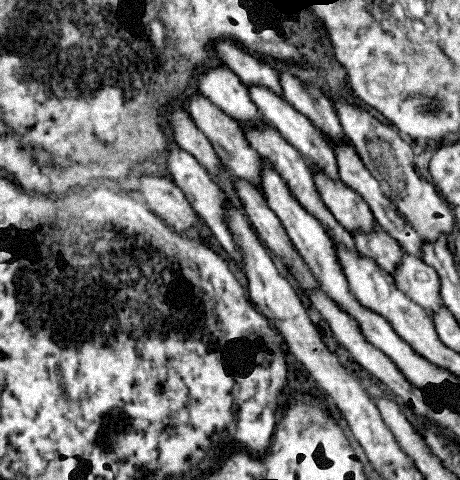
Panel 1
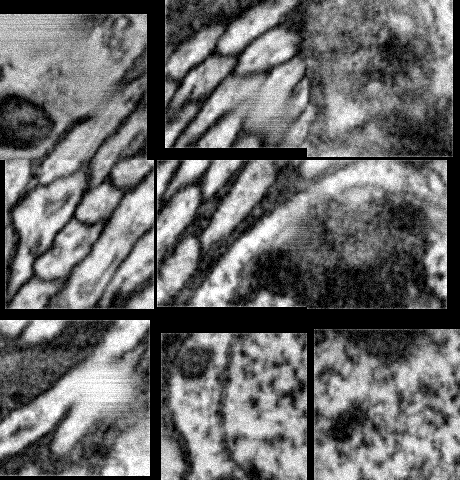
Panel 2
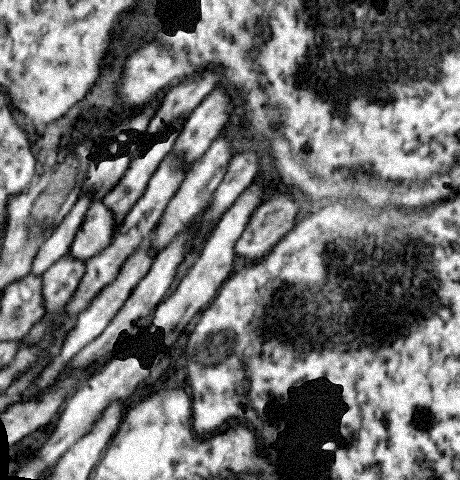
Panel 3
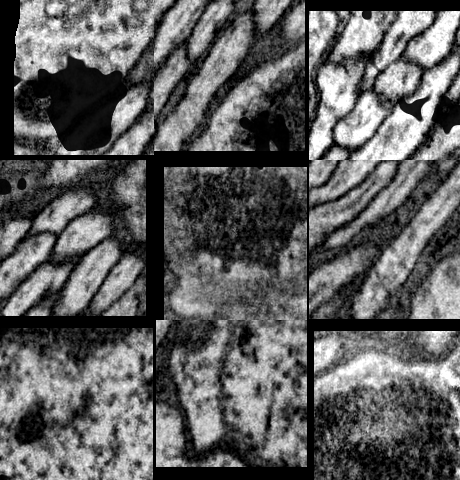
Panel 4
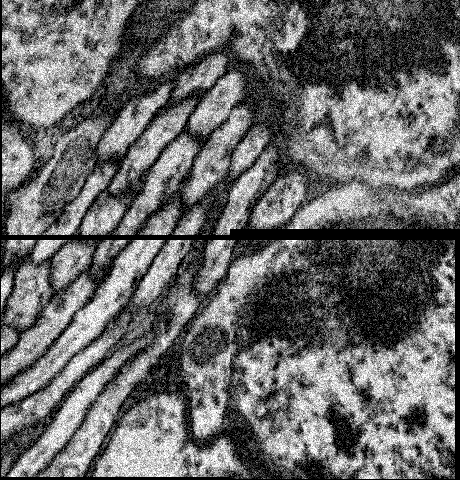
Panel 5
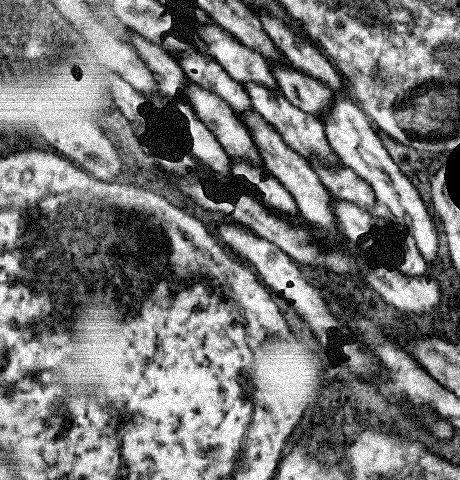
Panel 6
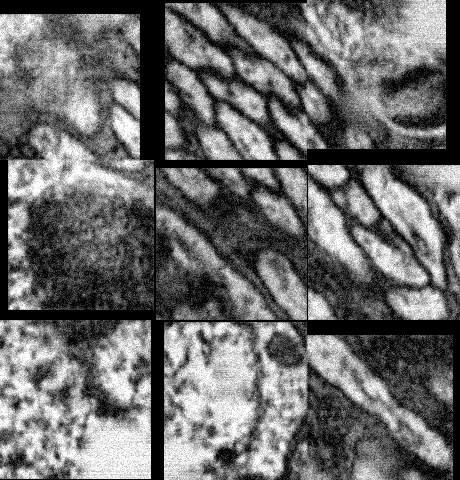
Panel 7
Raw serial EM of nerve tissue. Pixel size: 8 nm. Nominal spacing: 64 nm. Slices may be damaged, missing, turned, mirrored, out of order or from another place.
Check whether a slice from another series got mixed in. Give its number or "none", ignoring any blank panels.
none

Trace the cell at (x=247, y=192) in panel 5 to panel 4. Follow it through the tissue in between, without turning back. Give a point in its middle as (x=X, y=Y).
(x=275, y=0)

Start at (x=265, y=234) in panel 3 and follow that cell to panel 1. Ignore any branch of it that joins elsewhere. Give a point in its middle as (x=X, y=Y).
(x=162, y=195)

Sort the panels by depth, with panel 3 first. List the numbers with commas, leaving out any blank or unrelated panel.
3, 5, 1, 4, 2, 7, 6

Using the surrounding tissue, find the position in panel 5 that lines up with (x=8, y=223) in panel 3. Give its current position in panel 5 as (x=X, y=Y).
(x=10, y=218)

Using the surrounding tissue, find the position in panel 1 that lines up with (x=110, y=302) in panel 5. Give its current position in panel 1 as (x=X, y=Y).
(x=349, y=305)

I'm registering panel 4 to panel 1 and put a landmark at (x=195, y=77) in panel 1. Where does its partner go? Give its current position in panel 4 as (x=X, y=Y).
(x=103, y=233)

